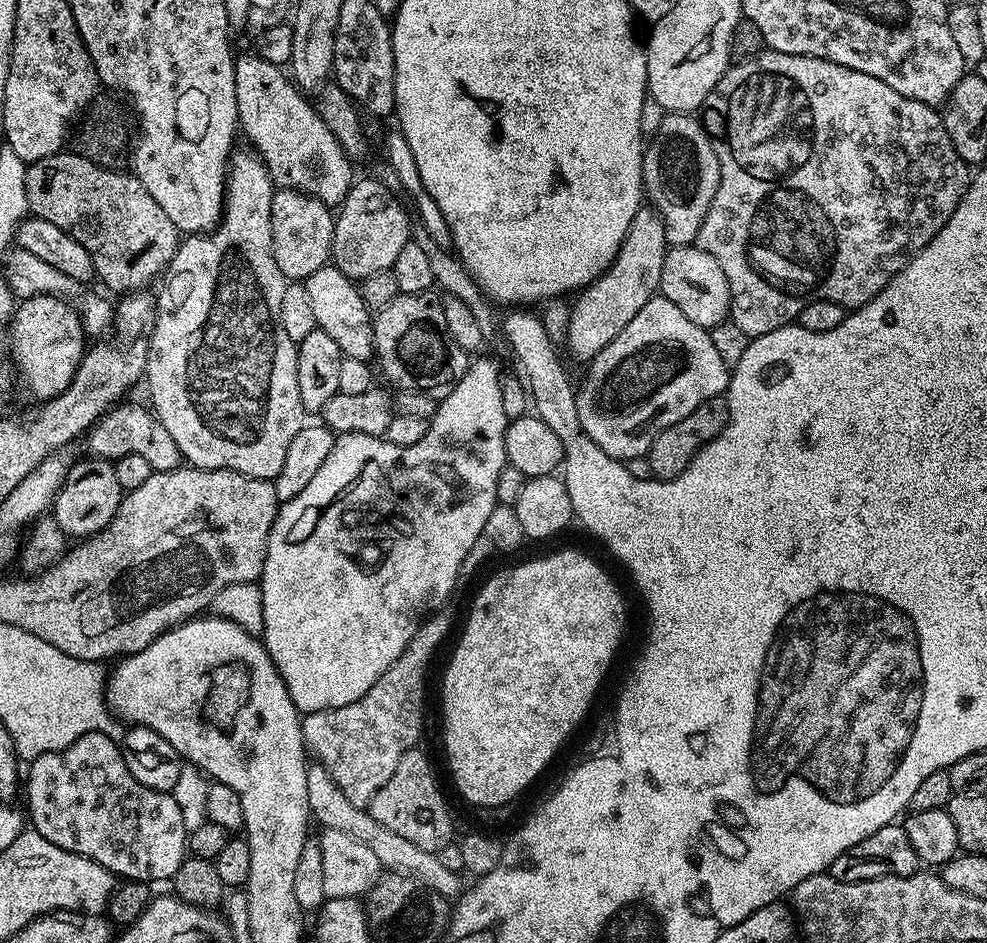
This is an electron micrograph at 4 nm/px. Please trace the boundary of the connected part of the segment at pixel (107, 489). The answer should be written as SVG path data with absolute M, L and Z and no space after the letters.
M108 458L80 460L68 469L68 477L56 495L54 519L56 525L69 537L87 538L102 531L112 521L120 505L122 490L118 486L118 474L113 461Z

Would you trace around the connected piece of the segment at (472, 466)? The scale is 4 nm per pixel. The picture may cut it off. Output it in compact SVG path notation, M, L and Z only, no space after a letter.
M473 359L469 363L466 374L456 383L438 403L437 410L428 421L428 433L422 442L414 442L414 446L398 446L391 444L386 438L371 436L370 434L354 434L341 432L334 442L334 450L322 462L318 474L298 494L298 498L286 500L276 509L274 526L270 530L270 538L266 546L266 562L259 578L262 590L262 622L264 630L262 643L270 654L294 706L302 714L330 710L338 706L350 706L350 702L358 702L394 662L406 650L410 638L418 631L429 614L435 613L448 600L448 595L456 588L456 579L462 576L460 567L470 554L474 542L484 535L486 518L490 518L490 510L497 506L496 483L498 474L502 474L505 464L508 463L504 435L509 426L509 418L502 410L502 390L500 382L502 372L496 369L492 360Z

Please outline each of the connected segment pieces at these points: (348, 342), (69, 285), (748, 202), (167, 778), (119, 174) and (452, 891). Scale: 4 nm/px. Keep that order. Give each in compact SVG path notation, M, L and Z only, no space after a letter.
M331 262L322 266L322 270L314 270L314 274L310 274L310 278L303 283L310 294L317 329L334 338L341 357L349 356L371 361L374 356L374 338L372 337L374 316L369 312L366 302L362 302L359 287Z
M11 247L8 255L3 257L4 272L2 278L10 286L10 290L16 295L17 301L29 300L35 296L57 296L59 300L66 300L80 314L80 319L84 325L84 331L89 337L98 336L100 338L104 331L111 329L114 324L114 304L108 301L107 295L99 296L90 290L88 284L78 282L70 278L70 274L62 274L62 270L57 270L55 266L50 266L43 258L38 258L30 254L30 250L22 250L18 247Z
M771 50L759 52L754 58L733 63L729 67L718 86L710 90L698 119L712 140L714 154L718 154L720 181L714 202L710 210L706 210L702 230L698 230L696 235L695 247L706 250L706 254L710 254L710 258L722 266L722 274L726 274L726 282L730 286L730 319L740 329L746 330L750 338L785 328L799 317L804 307L815 300L838 302L838 306L845 310L855 310L870 302L870 298L878 295L913 256L931 242L934 234L946 226L950 214L954 214L968 189L970 165L961 158L958 150L954 150L950 134L946 134L944 117L933 105L906 98L898 94L894 86L886 86L886 82L870 74L862 74L862 70L850 70L838 62Z
M132 726L123 733L122 745L124 744L124 756L118 748L119 743L103 733L90 732L80 739L76 739L66 749L54 751L40 755L29 763L26 779L24 782L24 791L28 796L28 818L33 831L42 834L47 841L53 842L56 846L61 846L64 850L70 850L71 853L77 853L80 856L88 857L98 862L103 868L112 872L113 875L129 880L136 880L140 883L154 884L158 880L173 879L177 870L181 868L181 863L186 859L187 851L187 833L188 829L182 822L182 812L178 804L171 795L173 786L178 782L178 774L182 767L182 757L162 734L154 734L154 730Z
M61 150L27 165L26 202L31 215L54 222L58 230L66 230L70 238L86 246L99 283L104 283L109 293L127 294L147 289L148 283L167 269L182 239L174 222L166 218L162 206L158 206L158 202L146 194L146 186L142 186L140 179L133 176L131 171L100 168L75 150Z
M319 762L309 763L306 774L306 798L311 819L315 823L317 820L321 829L342 830L342 834L350 834L350 838L362 842L362 846L367 846L377 855L381 869L392 874L411 876L425 889L433 888L431 891L437 896L456 898L461 895L461 873L446 870L446 866L442 866L442 862L438 862L436 853L422 850L422 846L414 846L414 842L409 842L406 838L401 838L399 834L394 834L394 830L382 826L382 822L378 822L368 808L354 806L354 802L350 802L350 798L346 798L346 794L342 794L342 790L334 782L332 775Z

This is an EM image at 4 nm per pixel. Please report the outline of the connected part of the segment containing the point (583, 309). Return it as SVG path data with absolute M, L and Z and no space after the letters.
M641 206L626 230L626 238L614 258L614 262L598 279L579 293L577 302L568 316L568 352L576 360L590 362L603 348L630 323L630 318L646 306L653 294L659 293L662 278L662 262L669 250L662 218L651 206Z

